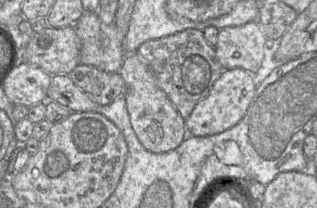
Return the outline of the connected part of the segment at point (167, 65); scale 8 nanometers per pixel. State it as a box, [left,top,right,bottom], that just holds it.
[137,29,224,120]

